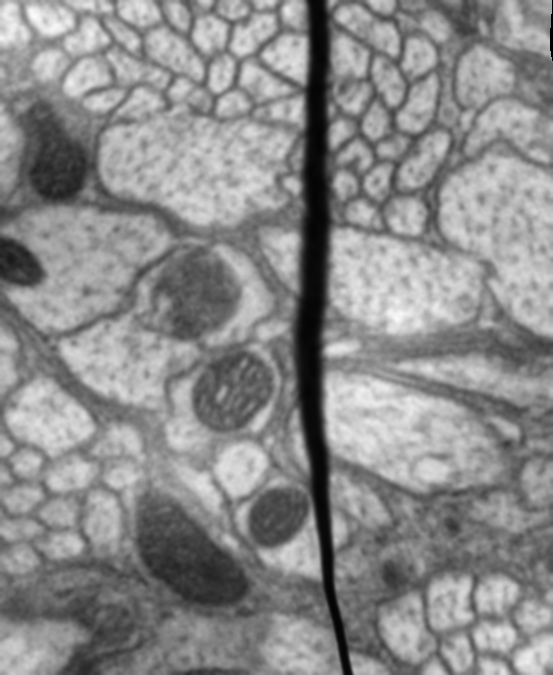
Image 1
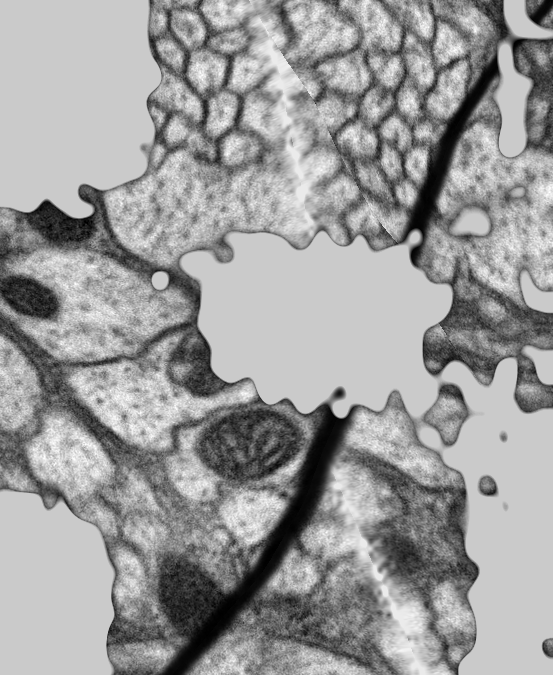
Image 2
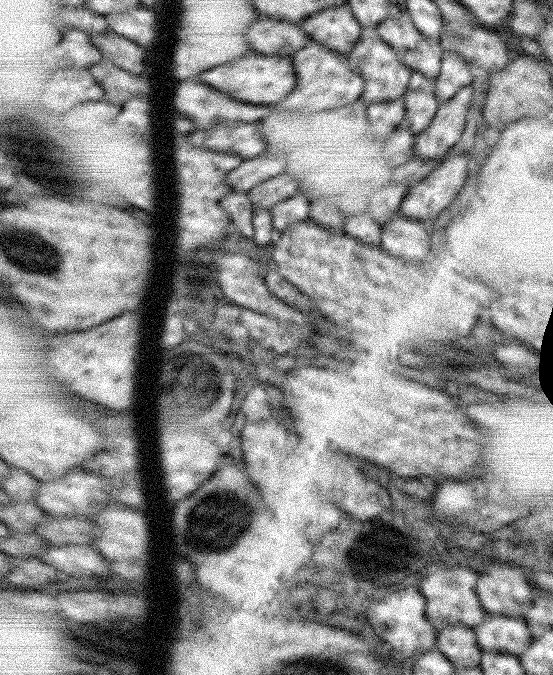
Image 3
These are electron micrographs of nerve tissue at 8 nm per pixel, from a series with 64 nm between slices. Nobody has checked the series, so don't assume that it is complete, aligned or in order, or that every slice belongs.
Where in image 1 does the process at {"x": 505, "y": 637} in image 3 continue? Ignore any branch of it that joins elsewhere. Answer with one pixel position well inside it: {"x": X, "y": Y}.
{"x": 497, "y": 635}

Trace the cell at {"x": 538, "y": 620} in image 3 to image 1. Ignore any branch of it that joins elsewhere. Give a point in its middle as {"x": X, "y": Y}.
{"x": 532, "y": 615}

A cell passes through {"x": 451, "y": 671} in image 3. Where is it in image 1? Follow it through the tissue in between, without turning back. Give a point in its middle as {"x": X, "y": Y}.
{"x": 434, "y": 674}

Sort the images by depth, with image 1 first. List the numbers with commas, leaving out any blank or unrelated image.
1, 2, 3

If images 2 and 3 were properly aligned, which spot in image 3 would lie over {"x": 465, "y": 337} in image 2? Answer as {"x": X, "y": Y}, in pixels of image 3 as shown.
{"x": 479, "y": 376}

